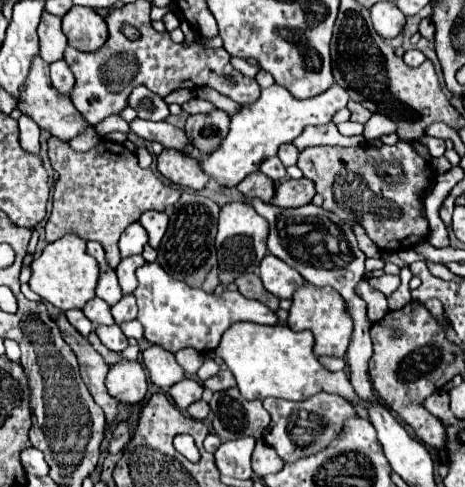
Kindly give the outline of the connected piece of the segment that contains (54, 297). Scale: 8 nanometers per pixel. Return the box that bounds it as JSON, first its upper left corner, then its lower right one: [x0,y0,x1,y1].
[28,233,100,311]

